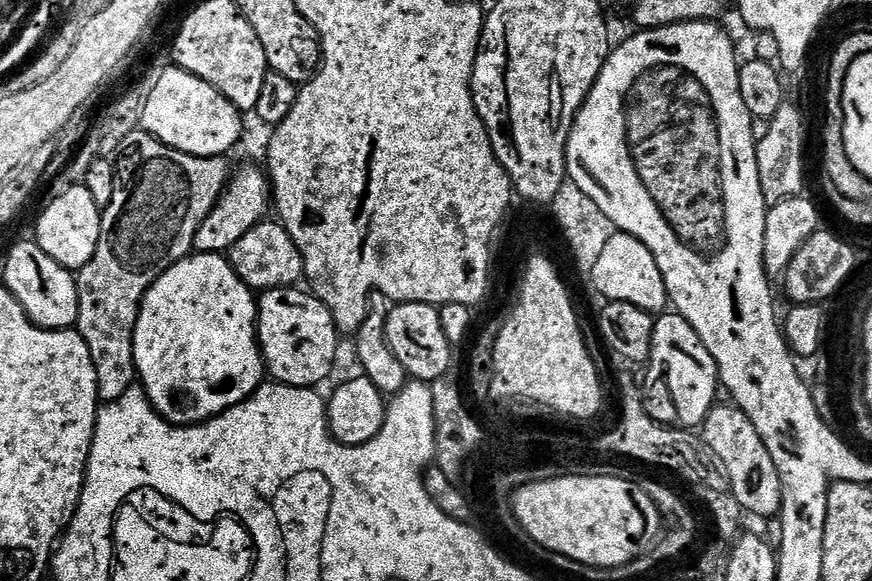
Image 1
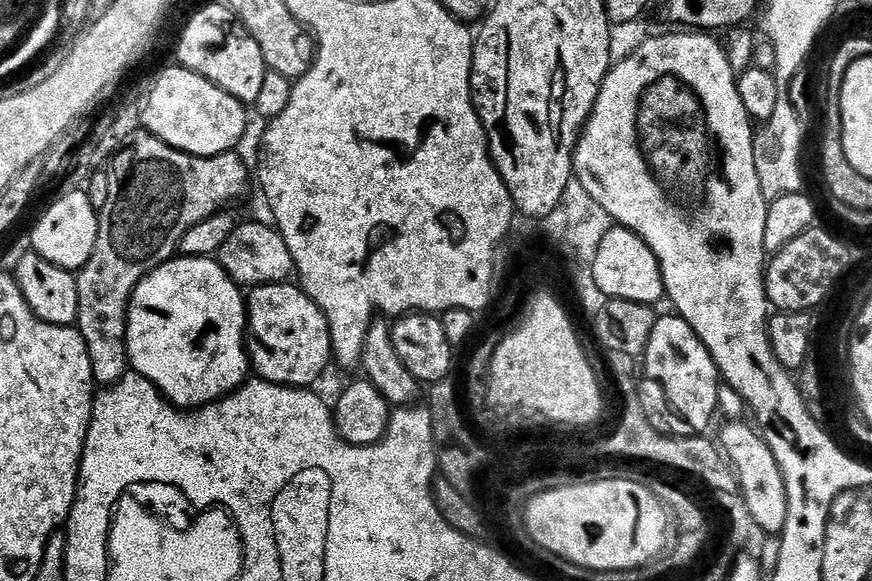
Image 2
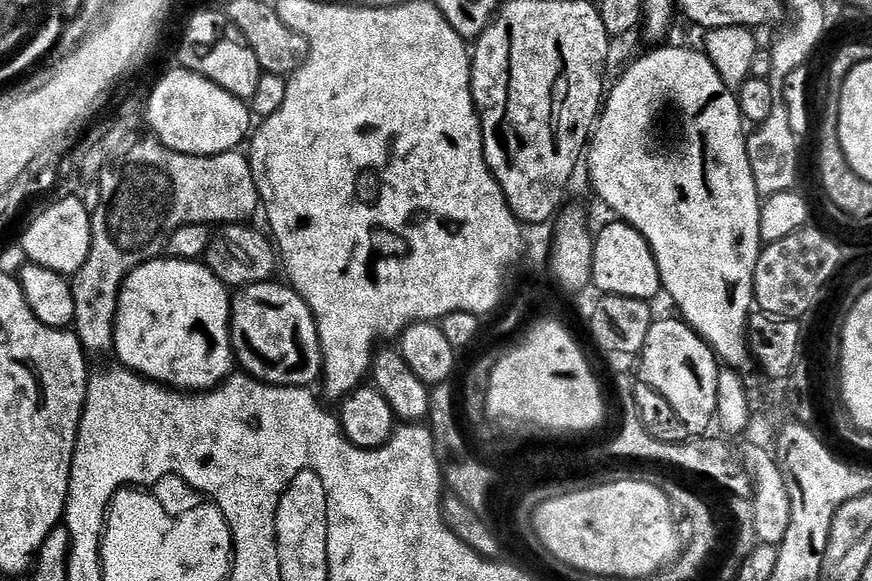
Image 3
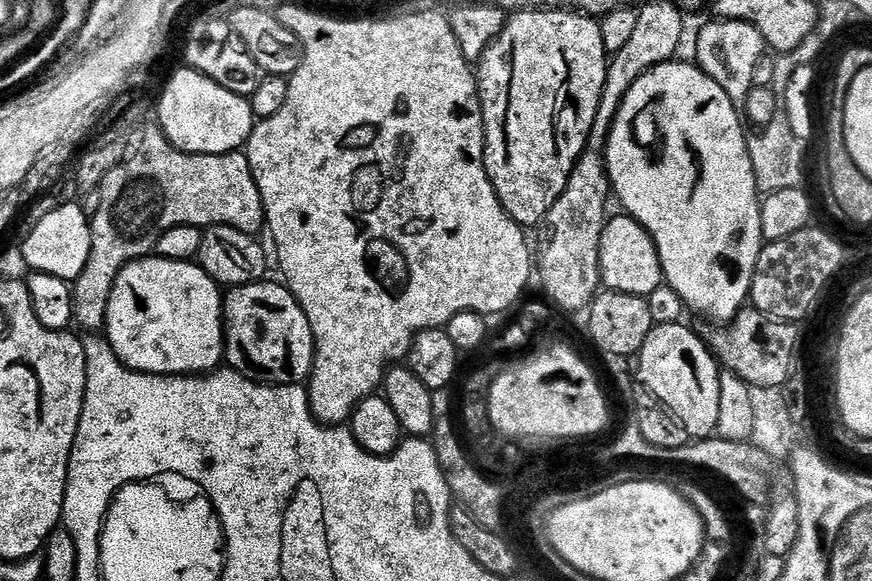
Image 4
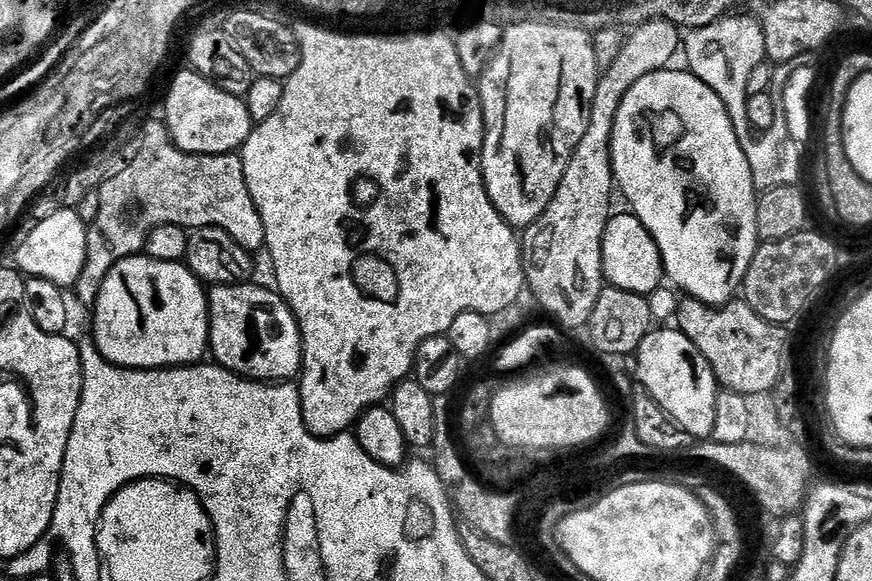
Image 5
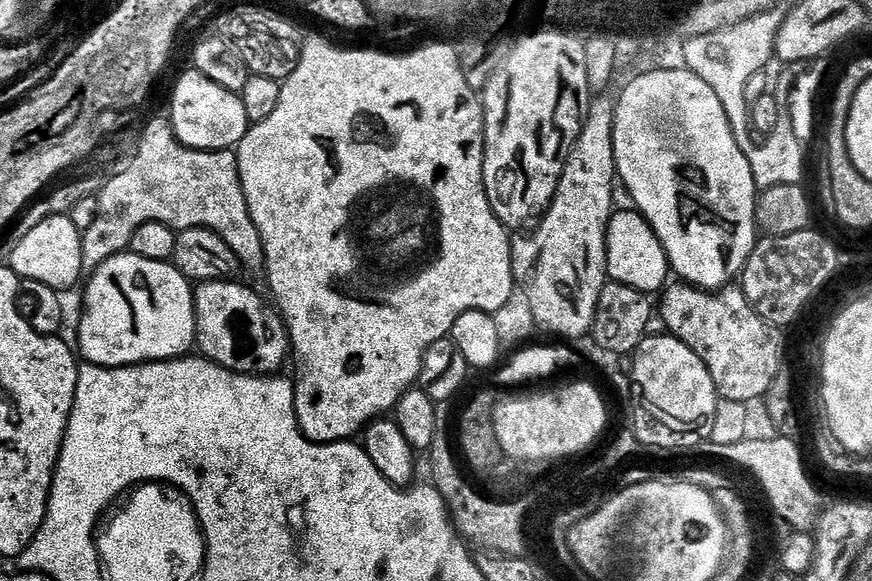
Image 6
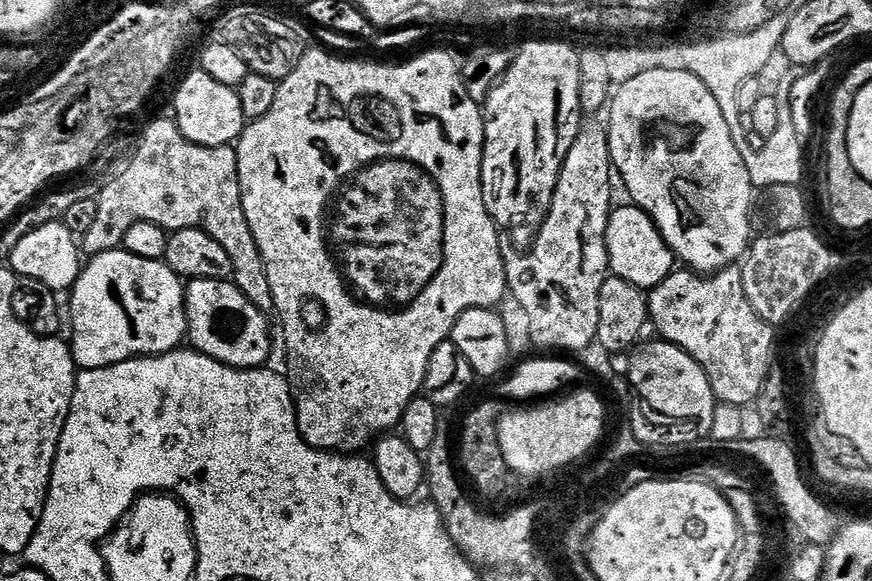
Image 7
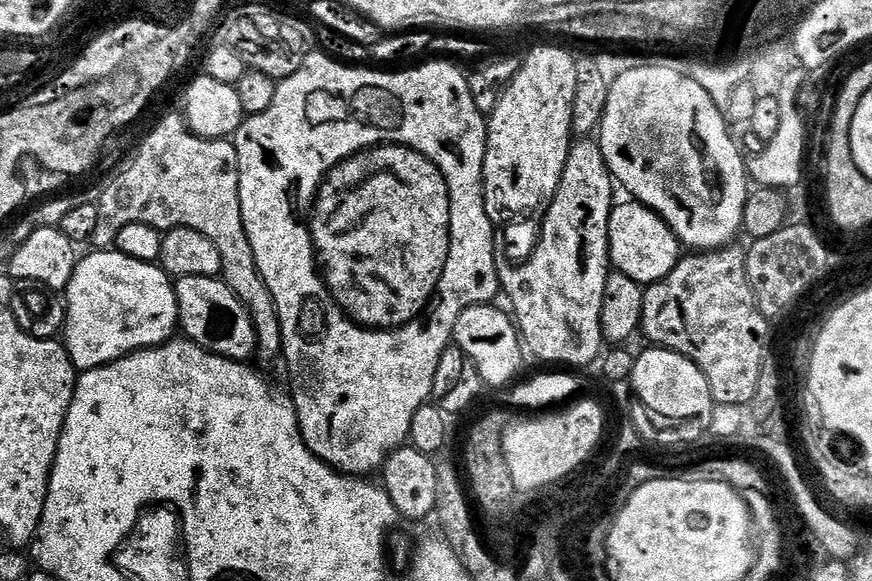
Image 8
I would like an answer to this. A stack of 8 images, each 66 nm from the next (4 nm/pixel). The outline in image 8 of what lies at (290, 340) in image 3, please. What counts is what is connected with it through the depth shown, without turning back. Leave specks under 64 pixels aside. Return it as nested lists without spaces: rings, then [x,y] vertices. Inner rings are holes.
[[[182,276],[175,281],[175,286],[176,297],[178,298],[178,314],[180,315],[178,328],[187,339],[193,340],[206,351],[218,354],[227,360],[248,362],[256,356],[256,331],[252,316],[246,310],[244,303],[236,297],[234,290],[230,290],[230,286],[224,284],[223,279],[215,276],[210,278]]]

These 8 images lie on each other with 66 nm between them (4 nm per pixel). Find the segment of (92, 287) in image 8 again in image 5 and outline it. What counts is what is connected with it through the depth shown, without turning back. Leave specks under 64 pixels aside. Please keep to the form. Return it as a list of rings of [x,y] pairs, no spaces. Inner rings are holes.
[[[143,254],[119,260],[102,282],[94,311],[91,339],[96,349],[118,368],[175,368],[199,364],[209,351],[208,292],[183,262],[158,262]]]

